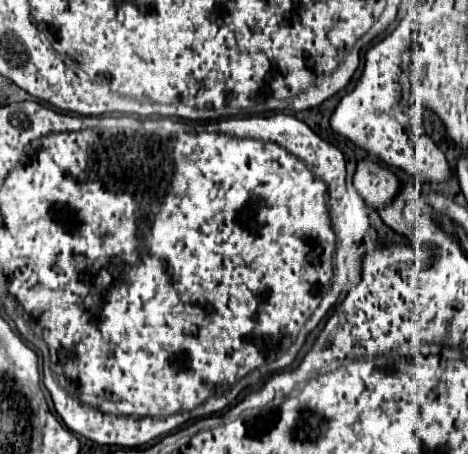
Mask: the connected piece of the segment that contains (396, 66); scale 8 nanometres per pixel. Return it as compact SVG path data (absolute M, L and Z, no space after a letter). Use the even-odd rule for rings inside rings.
M405 17L389 37L385 37L367 51L363 75L355 89L339 101L337 109L331 115L331 127L335 133L351 139L357 147L379 157L385 165L411 171L411 139L407 135L407 129L391 115L393 105L397 105L397 101L401 99L397 79L403 73L401 53L407 51L407 45L411 45L411 17Z

